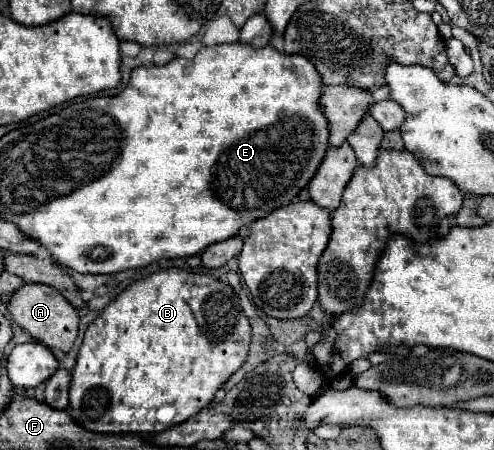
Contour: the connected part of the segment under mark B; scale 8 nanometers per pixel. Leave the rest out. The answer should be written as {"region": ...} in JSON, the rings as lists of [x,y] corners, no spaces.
{"region":[[[169,268],[169,270],[155,272],[143,280],[137,280],[125,292],[121,292],[113,302],[109,302],[109,306],[101,312],[101,316],[87,328],[85,338],[79,348],[75,368],[71,370],[69,408],[67,410],[71,412],[71,418],[75,424],[83,426],[85,430],[93,430],[97,434],[159,434],[165,428],[179,424],[209,406],[215,392],[223,386],[223,382],[227,382],[229,376],[245,362],[247,352],[249,352],[249,342],[251,342],[251,326],[249,326],[245,312],[241,310],[239,296],[235,296],[231,286],[227,286],[207,274],[185,272],[181,268]]]}

